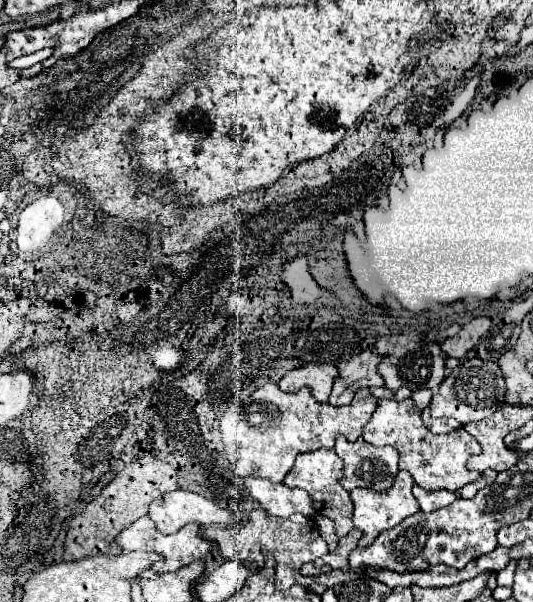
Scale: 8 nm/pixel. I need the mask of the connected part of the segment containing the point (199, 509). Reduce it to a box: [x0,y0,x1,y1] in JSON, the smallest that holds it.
[148,490,232,534]

